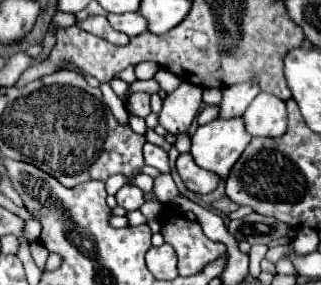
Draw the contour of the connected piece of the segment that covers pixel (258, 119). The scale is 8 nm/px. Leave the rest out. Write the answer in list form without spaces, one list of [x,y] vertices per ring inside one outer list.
[[[260,93],[242,119],[250,137],[280,137],[286,131],[286,105],[270,93]]]

